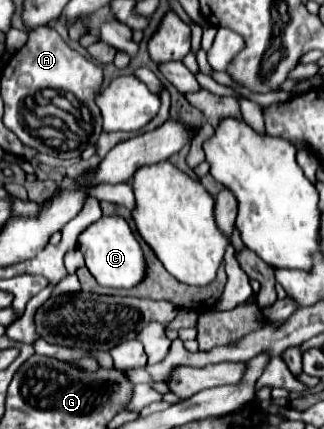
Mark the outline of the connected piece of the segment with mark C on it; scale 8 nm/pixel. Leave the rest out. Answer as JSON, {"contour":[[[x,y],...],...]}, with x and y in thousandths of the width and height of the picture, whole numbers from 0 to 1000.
{"contour":[[[315,501],[302,520],[284,520],[272,538],[241,552],[241,580],[253,580],[265,622],[315,669],[401,674],[444,650],[444,604],[426,562],[414,557],[395,520],[364,501]]]}

